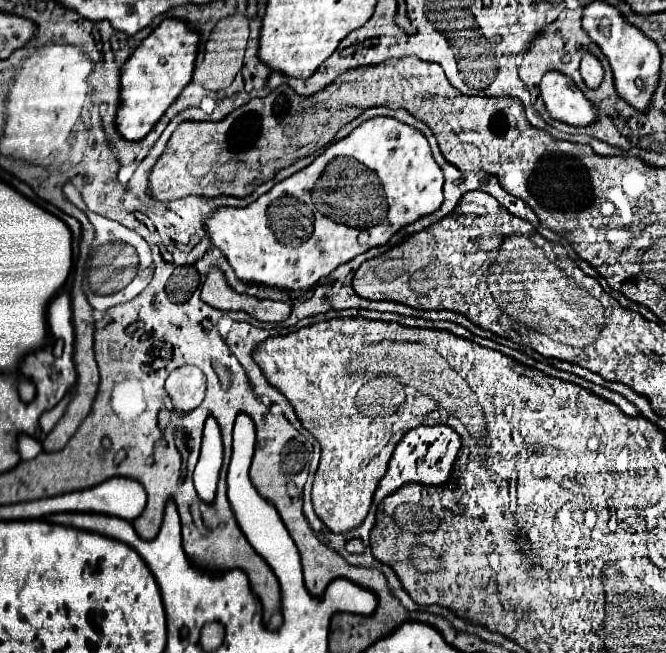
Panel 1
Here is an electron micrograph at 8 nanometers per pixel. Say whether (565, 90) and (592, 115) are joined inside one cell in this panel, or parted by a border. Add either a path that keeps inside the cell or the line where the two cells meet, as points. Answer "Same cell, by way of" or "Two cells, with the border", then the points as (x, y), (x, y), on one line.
Same cell, by way of (577, 103)

